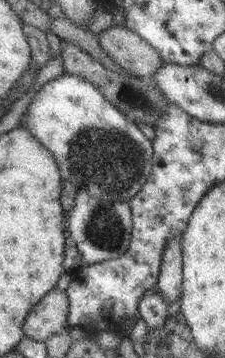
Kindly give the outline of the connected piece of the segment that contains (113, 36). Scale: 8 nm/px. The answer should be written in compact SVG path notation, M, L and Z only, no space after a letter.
M112 25L96 36L98 45L106 55L119 69L128 71L130 76L150 79L163 62L151 45L122 25Z

